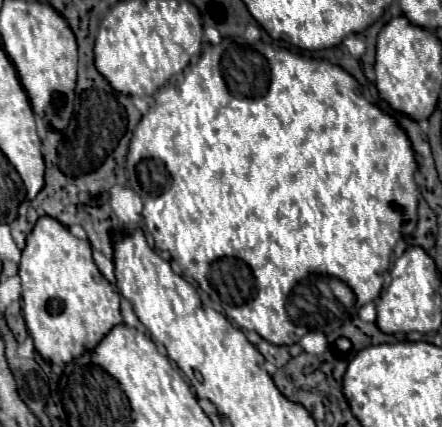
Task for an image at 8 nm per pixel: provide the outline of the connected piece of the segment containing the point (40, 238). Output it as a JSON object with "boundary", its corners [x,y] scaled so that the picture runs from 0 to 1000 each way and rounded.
{"boundary":[[[97,506],[84,515],[75,543],[61,553],[61,576],[52,581],[52,600],[43,614],[43,651],[52,670],[52,740],[66,773],[66,787],[75,792],[79,820],[93,829],[97,843],[111,843],[120,852],[152,852],[183,829],[210,820],[224,796],[274,754],[269,735],[269,689],[256,684],[256,670],[233,651],[233,642],[219,632],[206,576],[197,562],[170,557],[152,529],[133,525],[129,515]]]}

